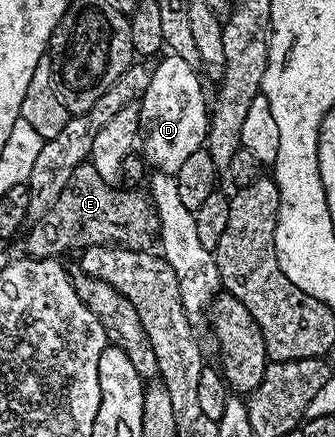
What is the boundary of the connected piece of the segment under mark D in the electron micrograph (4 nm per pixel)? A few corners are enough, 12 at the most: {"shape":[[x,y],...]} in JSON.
{"shape":[[166,55],[140,99],[145,160],[177,174],[203,148],[195,66]]}

